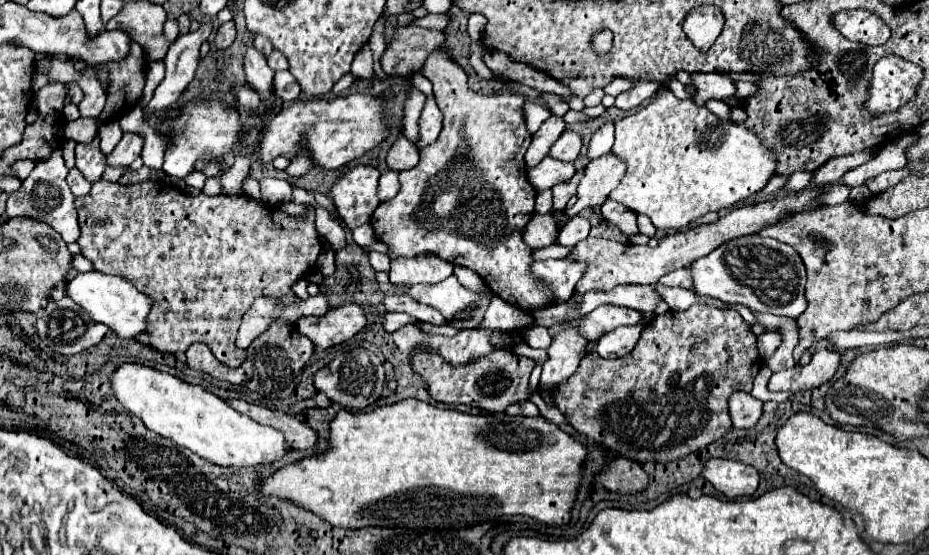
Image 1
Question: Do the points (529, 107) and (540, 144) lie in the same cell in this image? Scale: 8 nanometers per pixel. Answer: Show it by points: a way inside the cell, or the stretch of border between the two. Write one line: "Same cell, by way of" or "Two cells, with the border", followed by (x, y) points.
Two cells, with the border (531, 135), (534, 135), (540, 129), (540, 126), (542, 126), (542, 124), (550, 117), (551, 113)

